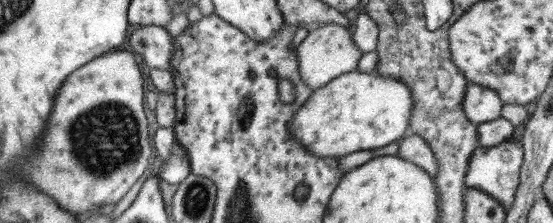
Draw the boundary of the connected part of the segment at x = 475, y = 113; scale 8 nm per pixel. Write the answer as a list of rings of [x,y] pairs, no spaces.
[[[468,83],[461,104],[468,121],[482,124],[498,119],[503,103],[492,90]]]

